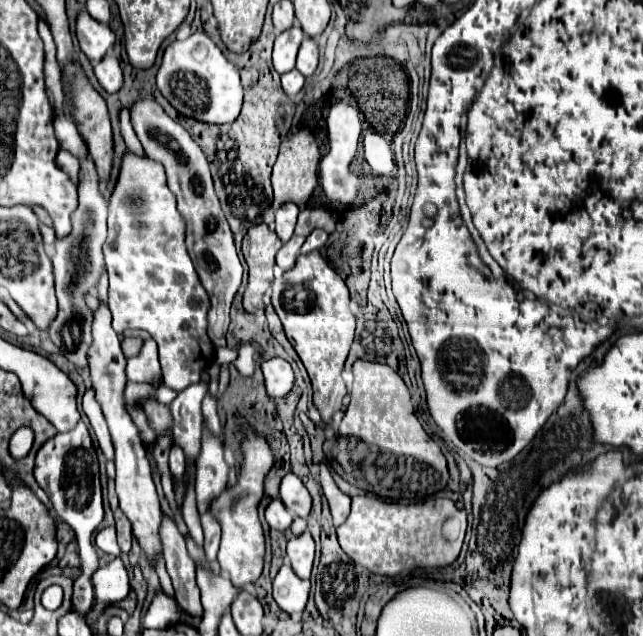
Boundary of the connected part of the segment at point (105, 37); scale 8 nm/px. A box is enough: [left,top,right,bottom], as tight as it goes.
[77,11,115,63]

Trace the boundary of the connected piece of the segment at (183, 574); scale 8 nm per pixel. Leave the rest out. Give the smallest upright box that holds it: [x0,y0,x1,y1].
[159,513,203,615]

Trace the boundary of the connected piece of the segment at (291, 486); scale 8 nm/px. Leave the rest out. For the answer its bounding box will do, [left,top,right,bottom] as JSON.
[281,473,311,519]

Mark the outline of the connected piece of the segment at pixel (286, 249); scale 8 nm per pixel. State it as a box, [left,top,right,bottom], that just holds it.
[277,235,305,271]

